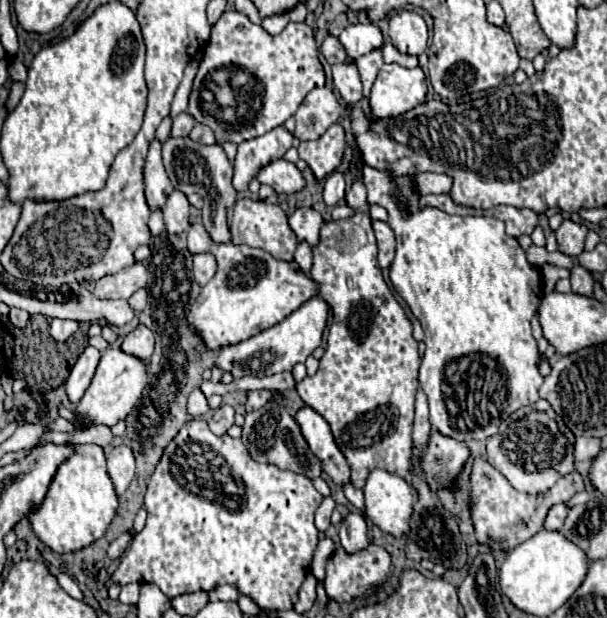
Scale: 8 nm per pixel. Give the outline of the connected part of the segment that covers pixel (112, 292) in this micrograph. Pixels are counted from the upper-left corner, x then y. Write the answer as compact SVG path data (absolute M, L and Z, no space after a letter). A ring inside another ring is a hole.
M134 263L116 275L106 275L96 281L94 295L100 299L128 299L134 291L146 287L148 271L142 263Z

